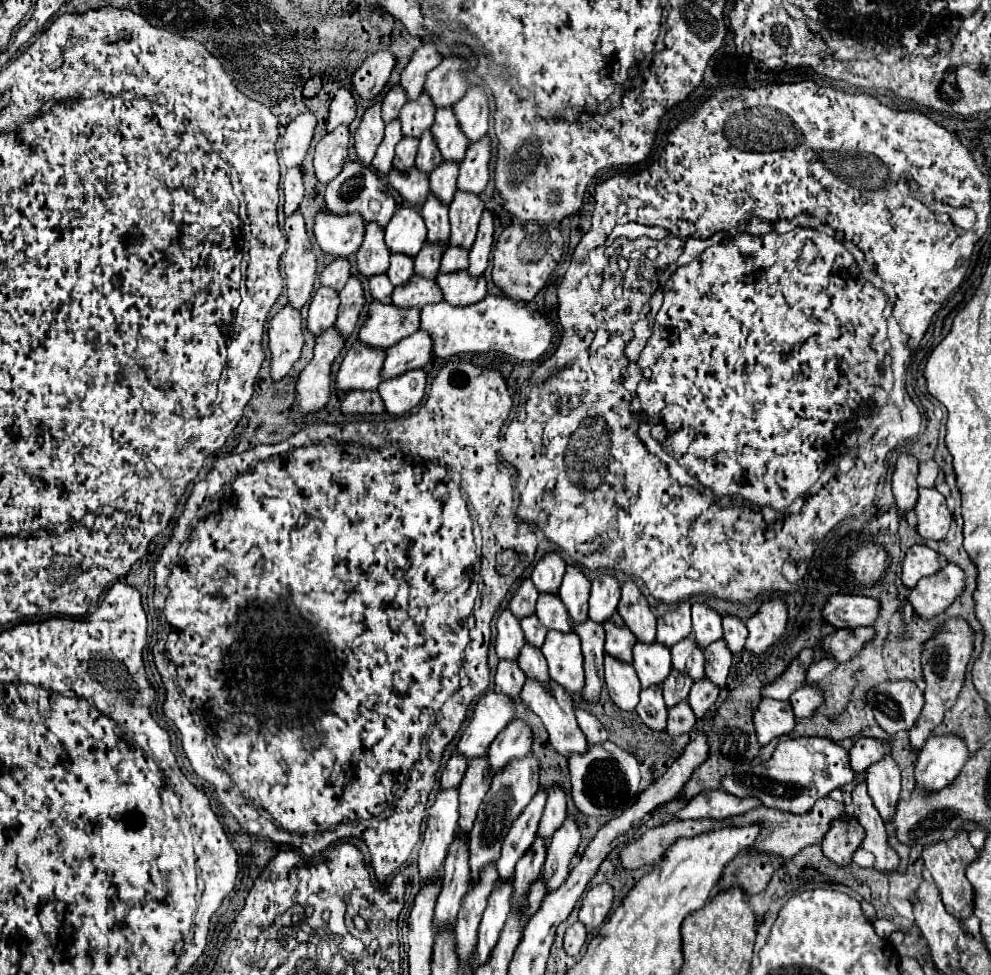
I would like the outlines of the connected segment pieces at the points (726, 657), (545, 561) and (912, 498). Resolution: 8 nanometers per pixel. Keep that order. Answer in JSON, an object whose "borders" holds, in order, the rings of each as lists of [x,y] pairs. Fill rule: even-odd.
{"borders":[[[[725,640],[715,642],[713,646],[709,646],[709,650],[705,650],[705,676],[717,688],[725,688],[731,662],[733,656],[729,654],[729,650],[725,650]]],[[[545,554],[533,568],[531,580],[539,594],[557,594],[565,574],[565,562],[557,554]]],[[[901,454],[893,472],[893,496],[901,516],[907,516],[907,512],[915,508],[917,490],[917,460]]]]}

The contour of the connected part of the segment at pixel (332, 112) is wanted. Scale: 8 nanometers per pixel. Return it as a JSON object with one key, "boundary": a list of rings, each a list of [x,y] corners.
{"boundary":[[[339,90],[329,106],[327,132],[333,132],[341,124],[351,124],[355,118],[355,100],[349,90]]]}

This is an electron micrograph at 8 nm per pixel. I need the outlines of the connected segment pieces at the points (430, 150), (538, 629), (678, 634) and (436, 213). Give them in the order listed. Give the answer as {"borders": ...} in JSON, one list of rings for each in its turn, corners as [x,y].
{"borders":[[[[427,130],[419,142],[415,166],[417,166],[417,170],[431,174],[439,164],[441,164],[441,158],[437,158],[437,146],[433,146],[433,138],[429,138],[429,130]]],[[[537,616],[533,618],[525,618],[525,622],[521,622],[521,628],[525,632],[525,640],[535,646],[535,648],[541,648],[543,642],[545,642],[545,636],[547,636],[547,630],[537,622]]],[[[691,604],[673,606],[657,620],[657,642],[673,648],[691,634]]],[[[429,194],[425,206],[421,208],[421,214],[427,226],[427,242],[447,246],[447,240],[449,240],[447,206],[441,206],[441,202],[437,202],[437,198]]]]}

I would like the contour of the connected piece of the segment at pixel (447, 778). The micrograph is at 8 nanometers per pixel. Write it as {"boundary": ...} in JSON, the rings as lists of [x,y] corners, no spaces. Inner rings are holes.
{"boundary":[[[453,754],[453,756],[447,760],[447,766],[445,766],[443,774],[441,774],[441,790],[459,788],[461,778],[465,776],[465,770],[467,770],[465,758],[457,758],[457,754]]]}

